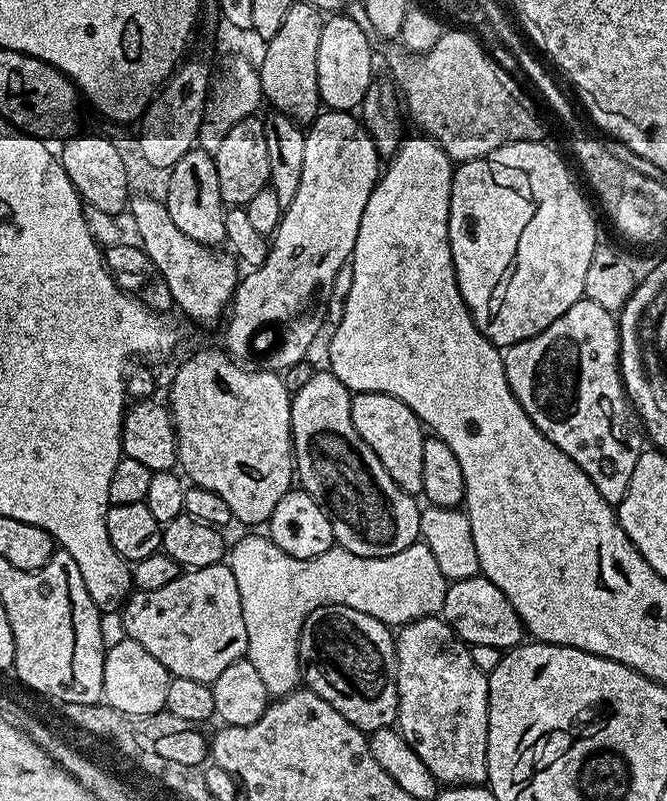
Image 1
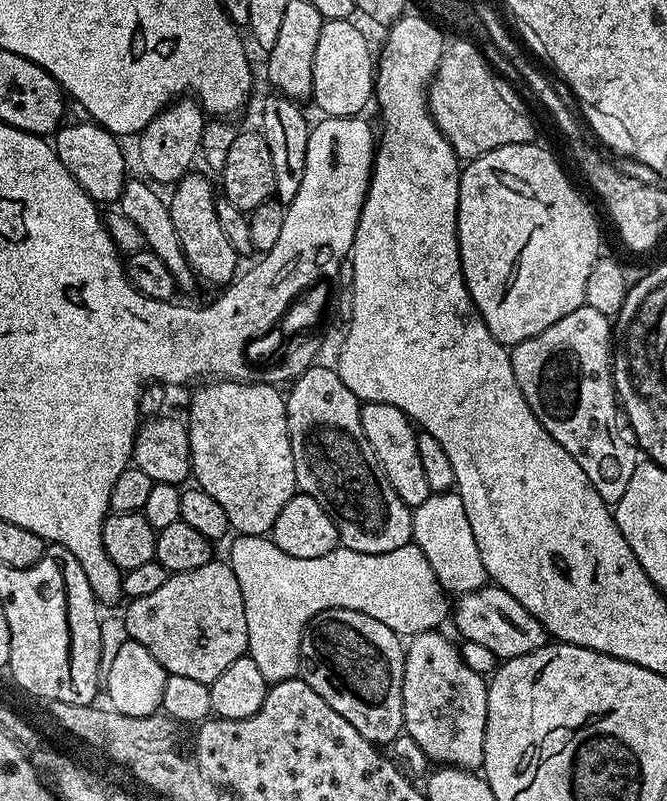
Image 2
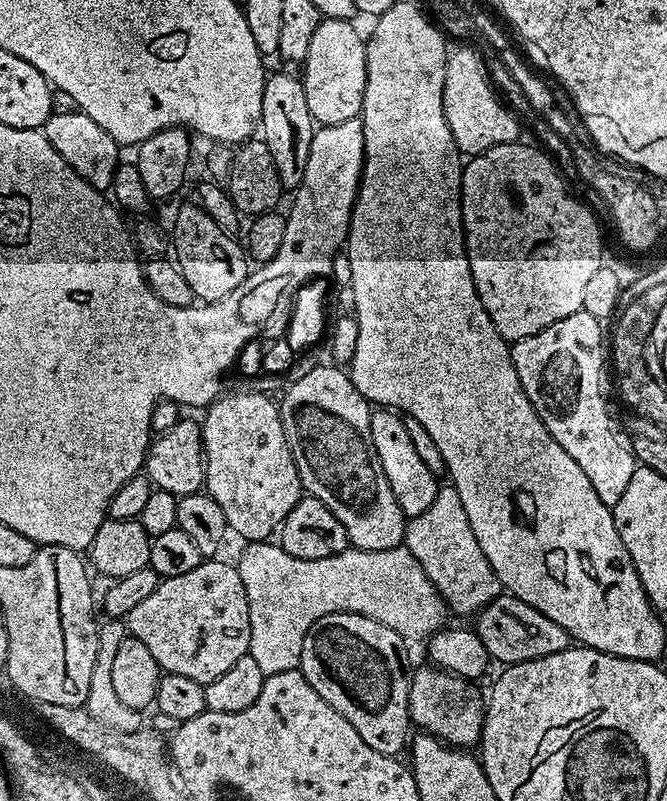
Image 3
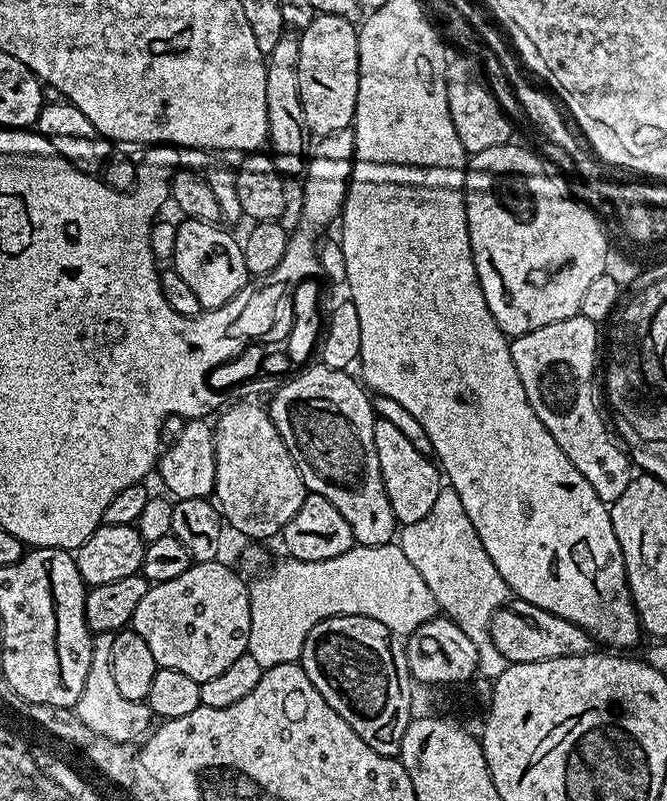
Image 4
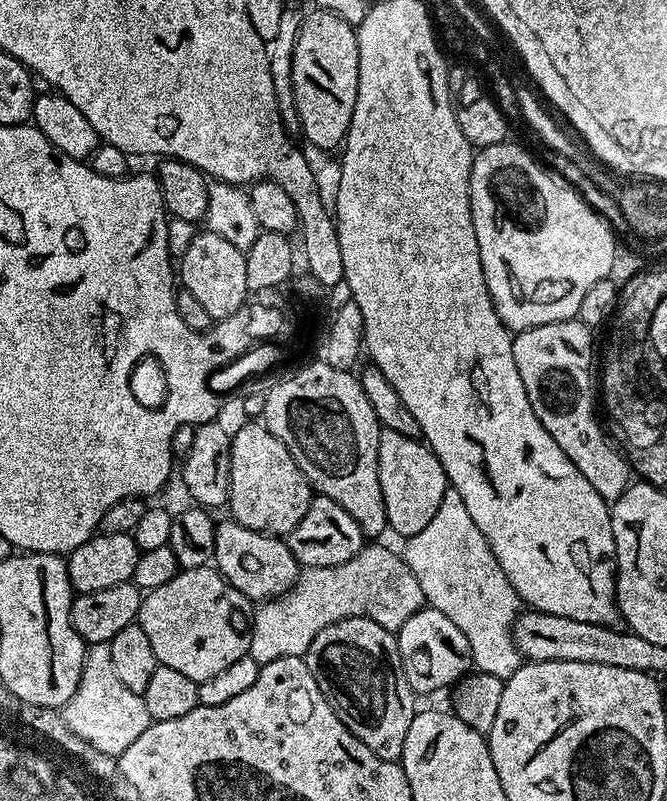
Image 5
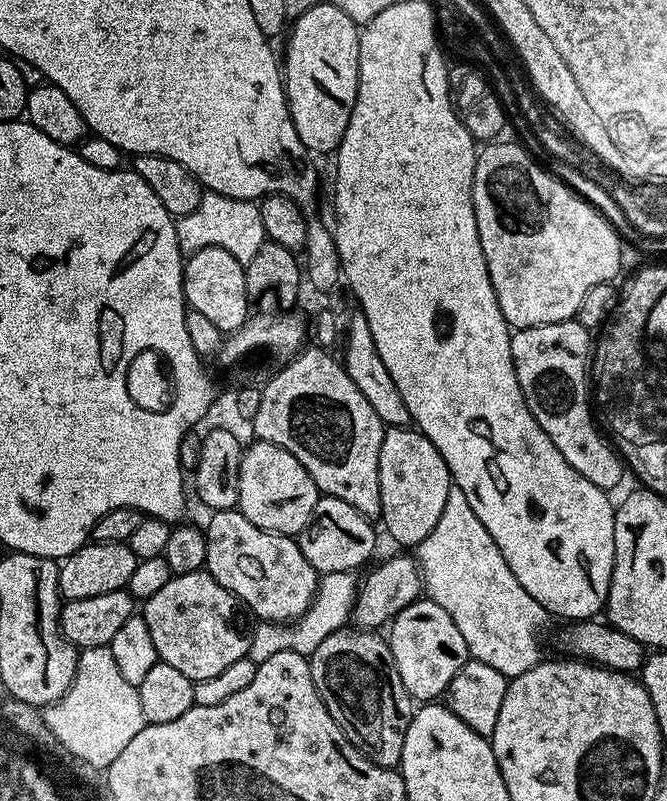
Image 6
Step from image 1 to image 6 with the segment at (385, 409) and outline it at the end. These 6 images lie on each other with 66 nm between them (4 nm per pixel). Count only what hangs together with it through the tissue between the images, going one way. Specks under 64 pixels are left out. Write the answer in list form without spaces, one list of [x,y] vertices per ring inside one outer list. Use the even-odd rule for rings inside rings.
[[[415,427],[388,428],[378,454],[378,478],[382,494],[379,519],[384,520],[385,530],[400,544],[421,544],[426,534],[434,530],[446,507],[446,494],[454,486],[442,454]]]

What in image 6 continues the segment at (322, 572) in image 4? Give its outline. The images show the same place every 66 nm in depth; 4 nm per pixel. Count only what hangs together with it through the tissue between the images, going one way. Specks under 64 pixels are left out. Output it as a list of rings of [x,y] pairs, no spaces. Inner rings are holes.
[[[329,572],[321,575],[318,580],[318,591],[315,599],[309,605],[308,611],[291,626],[260,622],[255,625],[250,636],[247,659],[260,664],[266,658],[274,658],[279,652],[297,652],[306,657],[311,657],[314,650],[318,650],[322,638],[341,631],[344,623],[349,623],[352,615],[352,605],[355,604],[358,595],[357,577],[350,572]]]

